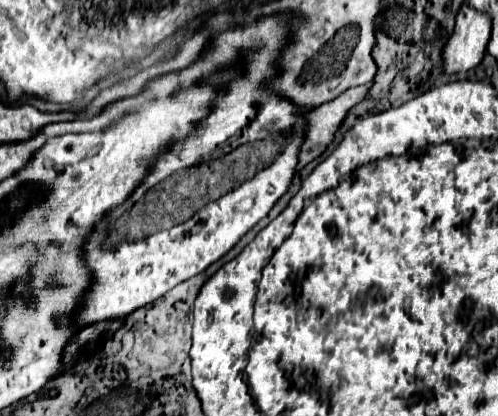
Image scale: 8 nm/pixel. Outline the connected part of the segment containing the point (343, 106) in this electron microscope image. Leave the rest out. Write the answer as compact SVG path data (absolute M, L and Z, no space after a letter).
M363 84L363 86L349 88L343 94L339 94L335 100L325 102L323 106L319 106L313 112L307 114L309 134L305 138L305 146L301 148L301 158L299 158L297 170L303 168L305 164L309 164L313 158L321 156L327 150L327 146L335 138L335 132L339 130L341 122L345 120L347 112L369 96L371 86L373 84Z

